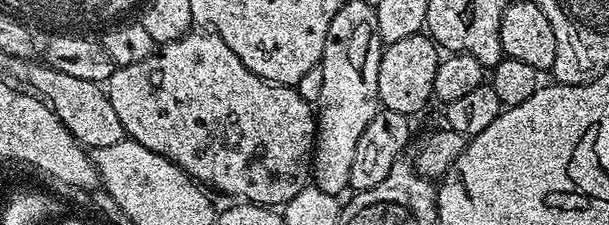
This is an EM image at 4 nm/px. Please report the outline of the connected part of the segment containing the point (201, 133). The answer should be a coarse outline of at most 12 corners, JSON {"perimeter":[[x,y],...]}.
{"perimeter":[[190,30],[106,91],[205,189],[309,187],[313,105]]}

